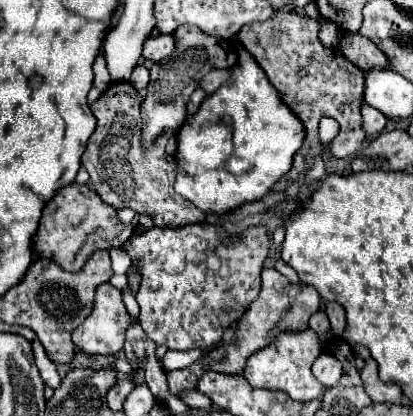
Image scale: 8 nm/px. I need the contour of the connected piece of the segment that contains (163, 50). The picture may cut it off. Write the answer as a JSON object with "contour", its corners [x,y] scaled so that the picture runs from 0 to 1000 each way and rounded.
{"contour":[[[387,82],[378,91],[358,91],[349,106],[349,139],[387,149],[392,139],[416,135],[416,120],[426,120],[426,96],[416,91],[416,82]]]}

